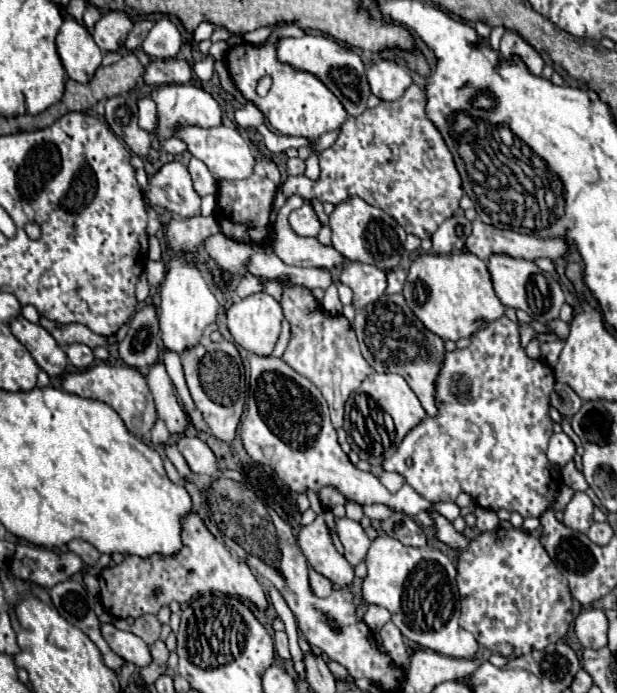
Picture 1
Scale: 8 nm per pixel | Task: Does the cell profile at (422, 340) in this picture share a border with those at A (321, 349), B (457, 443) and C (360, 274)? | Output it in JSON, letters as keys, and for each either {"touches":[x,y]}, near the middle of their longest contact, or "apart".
{"A":{"touches":[360,350]},"B":{"touches":[435,389]},"C":{"touches":[372,302]}}

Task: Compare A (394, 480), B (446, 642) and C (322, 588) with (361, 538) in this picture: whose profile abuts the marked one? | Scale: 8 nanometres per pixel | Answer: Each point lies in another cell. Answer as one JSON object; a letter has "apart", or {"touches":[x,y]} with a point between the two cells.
{"A":"apart","B":{"touches":[368,550]},"C":"apart"}

